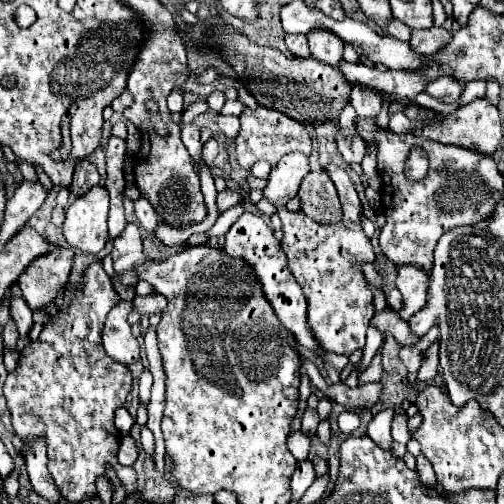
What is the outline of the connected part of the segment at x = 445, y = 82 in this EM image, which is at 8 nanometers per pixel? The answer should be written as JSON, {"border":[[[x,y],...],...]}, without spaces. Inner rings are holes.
{"border":[[[440,76],[438,80],[428,80],[426,82],[426,94],[430,94],[432,98],[452,104],[460,98],[462,94],[462,84],[452,80],[450,76]]]}

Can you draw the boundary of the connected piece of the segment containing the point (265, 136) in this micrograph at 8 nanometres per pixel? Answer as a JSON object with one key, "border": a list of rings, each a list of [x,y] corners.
{"border":[[[258,106],[256,110],[244,108],[244,112],[240,114],[240,134],[236,136],[234,144],[236,144],[236,160],[246,170],[250,170],[250,166],[256,160],[268,160],[274,166],[284,154],[302,152],[304,156],[310,156],[310,150],[312,150],[310,136],[304,124],[298,124],[296,120],[282,116],[282,112],[274,112],[262,106]]]}

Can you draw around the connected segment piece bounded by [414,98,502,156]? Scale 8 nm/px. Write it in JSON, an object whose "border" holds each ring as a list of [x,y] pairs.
{"border":[[[482,98],[482,100],[474,100],[466,106],[460,106],[452,114],[446,114],[442,124],[418,128],[418,130],[414,130],[414,134],[438,140],[442,144],[462,146],[462,148],[468,148],[468,150],[478,152],[482,156],[492,156],[500,144],[500,138],[502,138],[502,120],[498,116],[498,108],[494,104],[490,104],[486,98]]]}

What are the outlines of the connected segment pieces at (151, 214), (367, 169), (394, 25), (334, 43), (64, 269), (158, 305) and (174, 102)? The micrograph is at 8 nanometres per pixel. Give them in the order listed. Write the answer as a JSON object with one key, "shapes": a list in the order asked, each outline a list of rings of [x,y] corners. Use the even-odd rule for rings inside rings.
{"shapes":[[[[140,198],[140,200],[134,202],[134,212],[140,220],[140,226],[144,226],[148,230],[148,234],[154,236],[154,232],[158,228],[158,218],[156,218],[156,212],[154,212],[152,204],[146,198]]],[[[368,144],[367,145],[367,153],[361,163],[361,167],[364,172],[364,177],[361,180],[361,183],[364,187],[368,186],[368,179],[371,175],[374,175],[377,173],[376,166],[376,147],[374,144]]],[[[393,19],[388,25],[388,34],[399,40],[409,41],[411,37],[411,28],[399,20]]],[[[322,28],[322,32],[310,32],[308,42],[316,60],[330,66],[336,66],[342,60],[342,40],[338,40],[332,32],[326,32],[326,28]]],[[[56,246],[46,256],[40,256],[22,272],[18,278],[18,286],[22,290],[22,298],[26,304],[36,310],[50,304],[60,288],[64,288],[70,268],[72,268],[74,252],[68,248]]],[[[150,294],[150,296],[136,296],[134,298],[134,312],[130,312],[130,324],[134,324],[138,314],[164,314],[166,312],[166,296],[162,294]]],[[[174,88],[167,98],[167,106],[171,113],[181,113],[183,108],[183,89]]]]}

